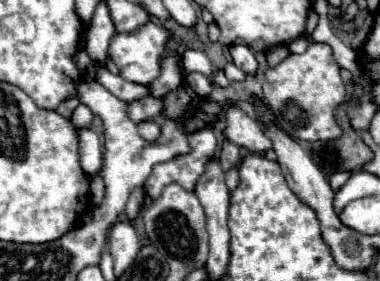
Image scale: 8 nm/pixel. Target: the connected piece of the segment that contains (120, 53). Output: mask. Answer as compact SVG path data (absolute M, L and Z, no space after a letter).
M144 23L130 33L114 33L108 51L126 81L148 85L160 73L160 55L166 43L166 27Z

